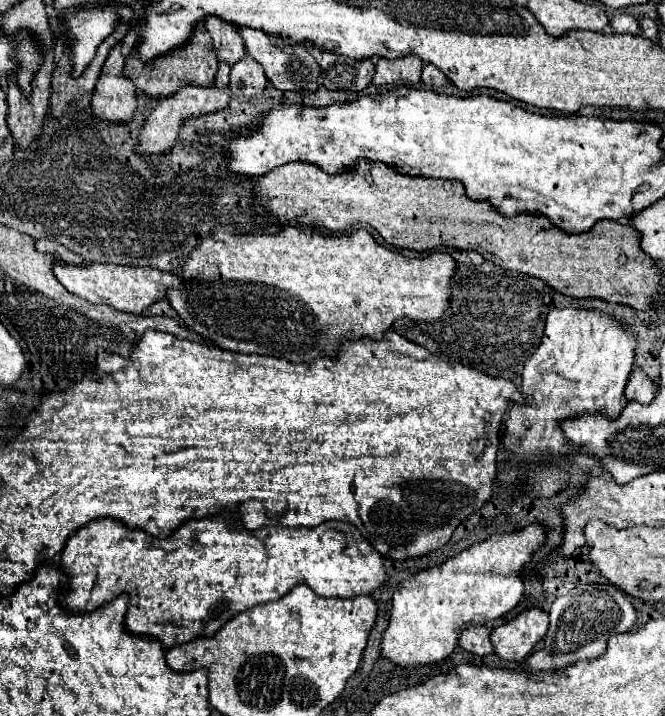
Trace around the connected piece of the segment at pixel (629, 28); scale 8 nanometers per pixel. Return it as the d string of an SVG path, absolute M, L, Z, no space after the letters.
M628 13L614 15L614 17L610 19L610 29L612 29L614 33L632 33L632 35L640 33L640 29L638 29L638 19L632 17L632 15L628 15Z

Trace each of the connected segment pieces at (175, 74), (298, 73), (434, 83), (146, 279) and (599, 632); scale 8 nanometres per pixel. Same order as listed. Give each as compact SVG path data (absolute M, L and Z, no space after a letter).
M196 27L192 31L192 39L188 39L188 47L180 47L180 51L170 51L168 55L160 55L160 59L152 59L152 63L144 63L144 59L136 59L136 47L126 59L124 75L128 75L136 89L152 97L168 97L174 95L184 85L212 85L218 69L216 53L212 51L212 37L204 27Z
M240 27L238 29L248 53L264 67L266 77L272 81L274 87L282 89L282 91L316 91L318 89L318 63L316 59L306 51L304 43L300 43L300 47L288 47L288 43L284 43L284 39L276 39L276 35L264 35L264 31L256 31L250 27Z
M426 65L424 71L422 71L422 83L424 83L426 87L442 87L442 85L448 83L448 79L446 79L446 75L440 73L436 67Z
M66 263L54 265L56 279L74 295L88 299L90 303L104 303L124 313L142 315L146 307L166 297L166 291L176 287L184 287L184 281L172 273L156 271L152 267L128 267L128 265L112 265L112 263L92 263L86 267L74 267Z
M584 583L574 587L568 595L558 597L550 607L550 629L546 633L546 643L542 649L534 651L526 659L524 671L562 671L574 665L578 659L596 659L604 655L610 635L628 633L638 619L638 609L612 583Z

